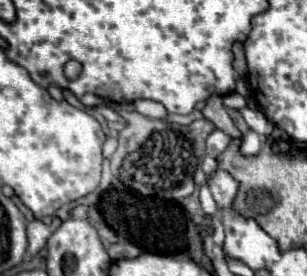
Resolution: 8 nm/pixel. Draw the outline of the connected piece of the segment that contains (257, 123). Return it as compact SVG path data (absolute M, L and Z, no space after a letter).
M245 106L245 108L239 110L239 114L243 116L243 120L247 122L247 126L249 126L251 130L255 130L255 132L259 132L259 134L263 134L263 136L271 134L273 128L275 128L275 124L271 124L271 120L267 120L261 110L251 110L251 108Z

